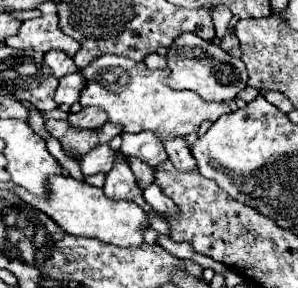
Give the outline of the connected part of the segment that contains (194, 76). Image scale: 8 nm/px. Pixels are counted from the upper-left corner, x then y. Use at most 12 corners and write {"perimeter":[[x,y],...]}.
{"perimeter":[[180,35],[168,49],[168,85],[232,101],[248,83],[216,41]]}

